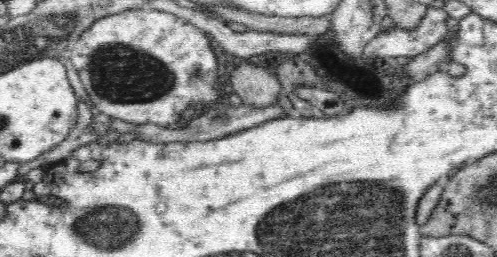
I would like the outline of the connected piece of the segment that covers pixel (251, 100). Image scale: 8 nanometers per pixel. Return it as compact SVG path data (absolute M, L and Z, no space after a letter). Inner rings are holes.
M241 65L231 73L231 89L243 104L269 107L279 101L280 81L269 70L257 65Z

